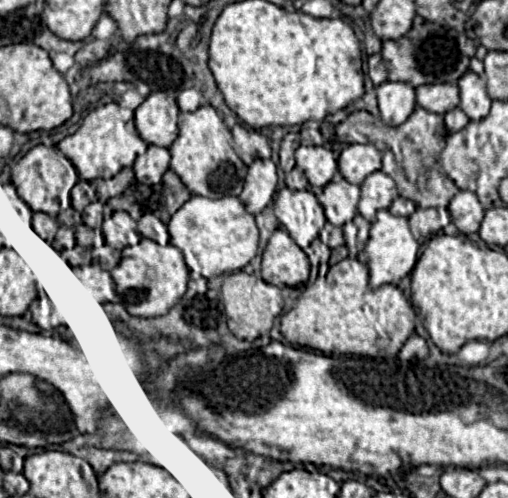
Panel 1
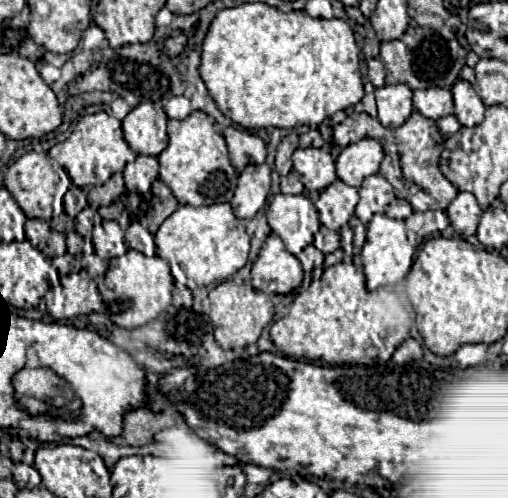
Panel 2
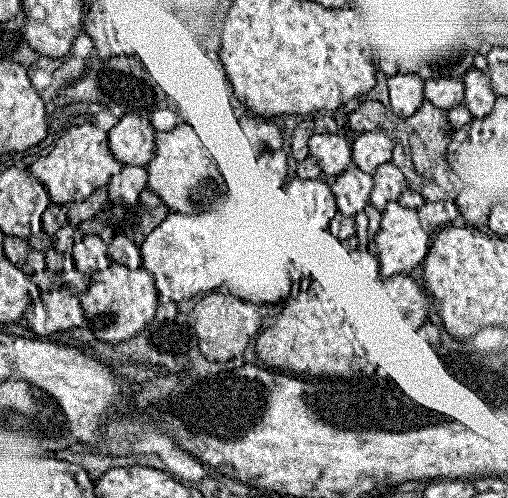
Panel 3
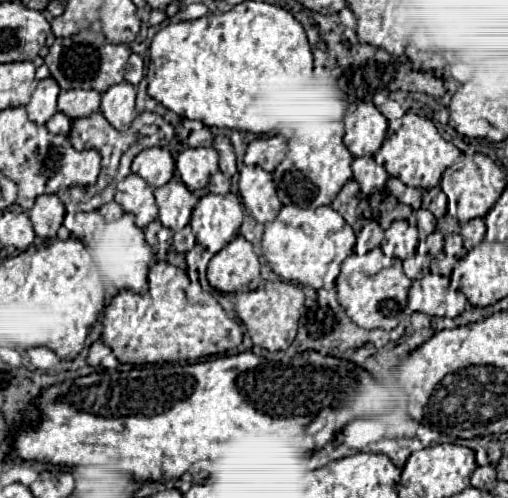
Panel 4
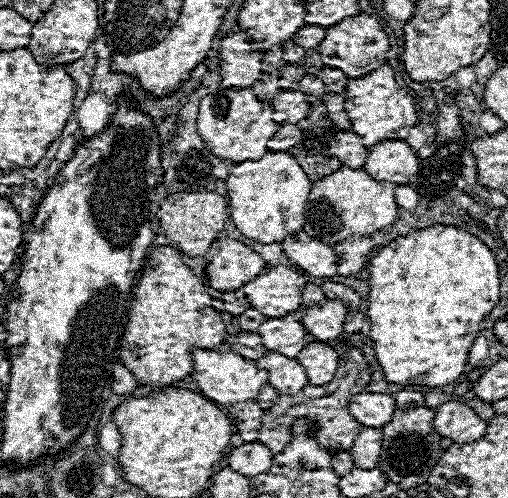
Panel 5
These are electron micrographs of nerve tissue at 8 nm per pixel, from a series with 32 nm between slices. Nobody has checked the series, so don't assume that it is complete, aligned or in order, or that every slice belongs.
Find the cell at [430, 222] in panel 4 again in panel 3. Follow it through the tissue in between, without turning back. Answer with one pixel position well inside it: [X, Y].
[64, 239]

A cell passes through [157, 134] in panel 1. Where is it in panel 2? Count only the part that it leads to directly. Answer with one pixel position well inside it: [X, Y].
[145, 130]

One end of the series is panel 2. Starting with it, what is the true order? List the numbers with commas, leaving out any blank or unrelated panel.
2, 3, 1, 5, 4

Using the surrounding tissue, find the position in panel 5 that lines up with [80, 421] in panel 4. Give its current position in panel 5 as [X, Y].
[54, 389]

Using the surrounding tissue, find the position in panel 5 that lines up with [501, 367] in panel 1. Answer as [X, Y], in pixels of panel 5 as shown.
[91, 464]

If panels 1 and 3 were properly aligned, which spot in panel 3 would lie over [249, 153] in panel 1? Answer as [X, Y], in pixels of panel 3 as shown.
[256, 146]

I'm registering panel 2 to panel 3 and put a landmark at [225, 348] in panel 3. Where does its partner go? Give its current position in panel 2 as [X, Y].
[239, 336]

